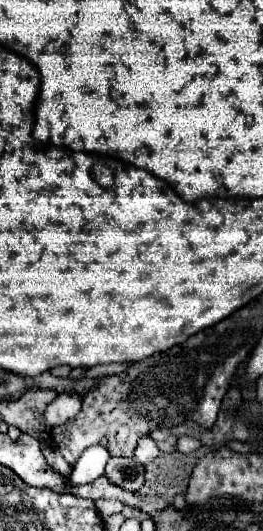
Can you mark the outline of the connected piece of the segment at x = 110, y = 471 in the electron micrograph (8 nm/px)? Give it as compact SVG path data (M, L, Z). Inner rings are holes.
M111 458L105 474L109 476L111 482L117 482L117 486L125 488L125 490L133 490L137 492L143 484L145 484L145 466L139 464L133 458Z

